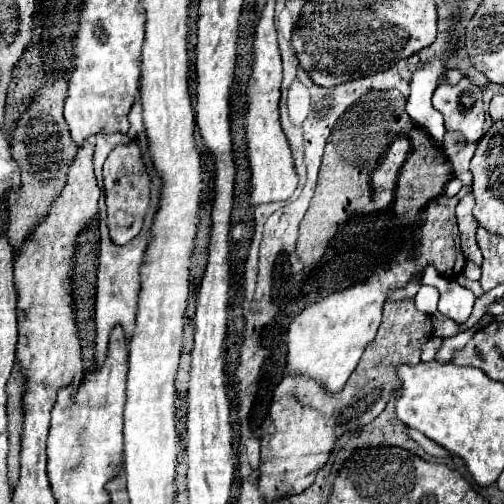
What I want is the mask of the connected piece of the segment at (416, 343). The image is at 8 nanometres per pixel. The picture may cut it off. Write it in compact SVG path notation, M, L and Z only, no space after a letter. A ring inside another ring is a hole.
M414 300L386 302L376 338L364 350L356 370L338 394L326 394L326 390L322 390L316 382L310 382L310 378L284 376L274 390L270 414L264 420L264 434L260 438L260 492L266 500L274 500L284 494L298 494L312 486L318 470L328 462L334 442L342 434L370 424L386 408L392 392L398 390L396 368L402 364L418 364L420 348L430 336L430 316L416 310Z

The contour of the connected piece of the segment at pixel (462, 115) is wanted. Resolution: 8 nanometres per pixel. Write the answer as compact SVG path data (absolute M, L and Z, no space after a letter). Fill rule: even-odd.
M464 76L456 86L440 86L432 102L434 108L442 112L448 130L462 132L468 142L478 142L484 136L482 90L470 78Z

